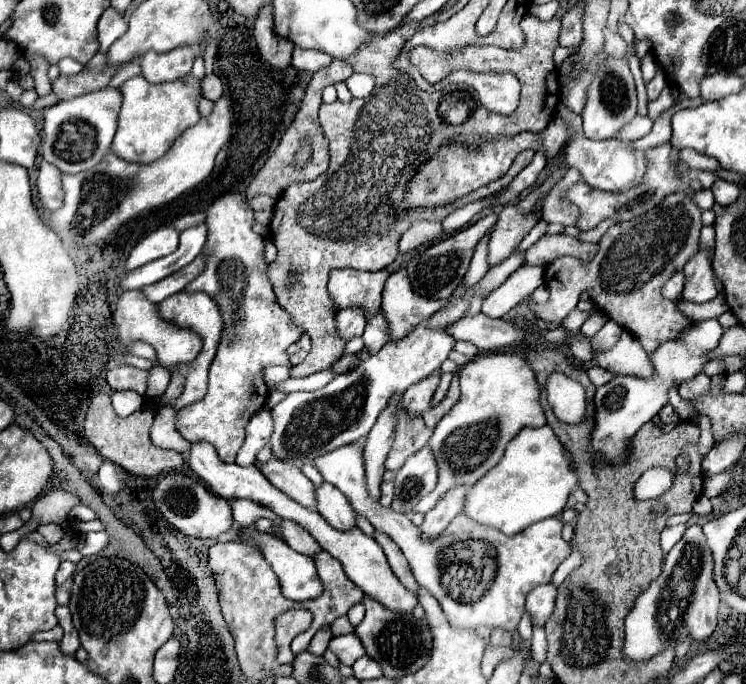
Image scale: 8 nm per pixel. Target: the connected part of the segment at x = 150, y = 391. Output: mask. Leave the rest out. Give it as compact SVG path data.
M157 366L157 368L151 368L149 372L149 388L147 388L147 396L161 396L169 384L169 370Z

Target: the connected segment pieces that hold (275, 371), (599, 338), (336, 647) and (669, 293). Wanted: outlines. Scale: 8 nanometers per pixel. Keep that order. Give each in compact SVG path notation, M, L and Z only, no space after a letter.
M281 366L269 368L269 370L267 370L267 374L265 374L265 382L267 382L267 384L285 382L287 378L289 378L289 370L287 370L287 368L281 368Z
M609 320L593 338L591 338L591 346L593 350L609 350L617 340L619 340L619 334L621 334L621 326L613 320Z
M345 634L345 636L331 638L329 648L335 652L339 662L345 664L345 666L351 666L357 658L361 658L365 654L365 648L355 634Z
M677 272L673 278L669 278L669 282L667 282L667 284L661 288L661 294L663 294L663 298L667 298L667 300L673 300L673 302L681 300L683 282L685 282L685 276L683 276L683 272Z

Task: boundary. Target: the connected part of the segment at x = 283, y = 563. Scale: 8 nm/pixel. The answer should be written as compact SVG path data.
M249 528L243 538L247 538L245 542L249 544L255 544L255 546L261 546L261 552L265 556L265 560L271 564L271 568L275 570L275 574L279 576L281 580L281 590L285 594L285 598L289 600L297 600L297 602L303 602L303 600L313 600L317 596L321 596L321 580L317 576L317 568L315 568L315 560L311 556L305 556L305 554L299 554L295 552L291 546L287 546L283 540L271 536L271 534L263 534L255 528Z

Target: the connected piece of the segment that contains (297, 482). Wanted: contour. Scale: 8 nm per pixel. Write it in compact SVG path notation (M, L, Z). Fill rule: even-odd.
M277 458L269 460L267 464L255 464L265 478L275 486L281 488L289 498L299 502L301 506L309 510L315 508L315 486L305 478L305 474L297 466L289 466L289 462L279 462Z

